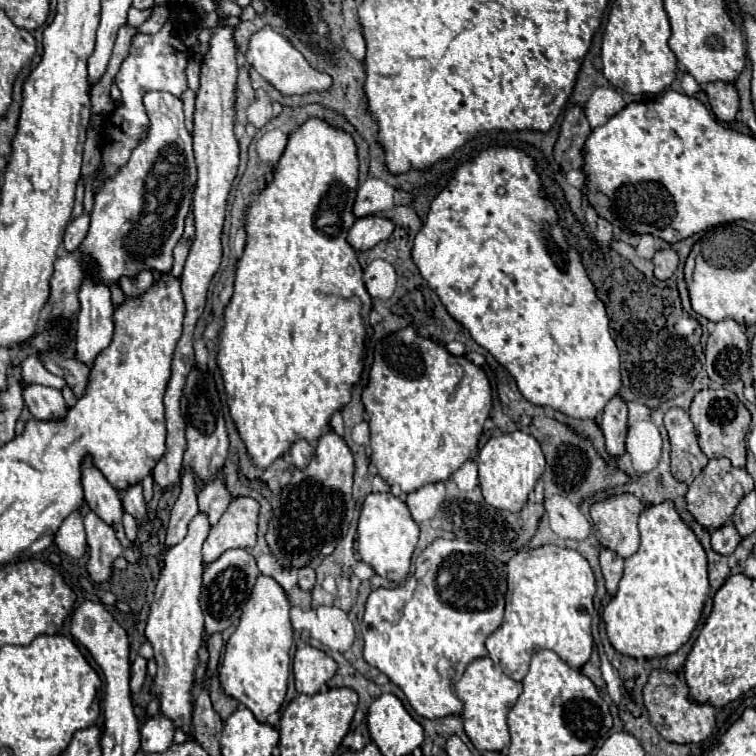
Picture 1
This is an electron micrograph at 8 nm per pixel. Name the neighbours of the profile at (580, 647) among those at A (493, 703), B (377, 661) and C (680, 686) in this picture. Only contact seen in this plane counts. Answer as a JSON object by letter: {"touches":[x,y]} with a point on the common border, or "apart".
{"A":{"touches":[504,671]},"B":{"touches":[503,608]},"C":"apart"}

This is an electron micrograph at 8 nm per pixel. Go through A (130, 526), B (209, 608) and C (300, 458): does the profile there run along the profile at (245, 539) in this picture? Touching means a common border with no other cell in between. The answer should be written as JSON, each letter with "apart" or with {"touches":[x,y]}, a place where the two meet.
{"A":"apart","B":{"touches":[227,550]},"C":"apart"}

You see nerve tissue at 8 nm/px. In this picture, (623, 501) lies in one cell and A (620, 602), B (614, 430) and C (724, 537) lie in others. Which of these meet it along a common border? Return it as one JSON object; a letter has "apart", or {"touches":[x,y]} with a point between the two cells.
{"A":{"touches":[639,535]},"B":"apart","C":"apart"}

